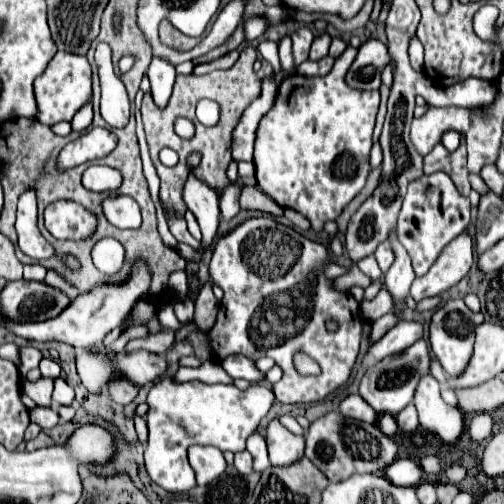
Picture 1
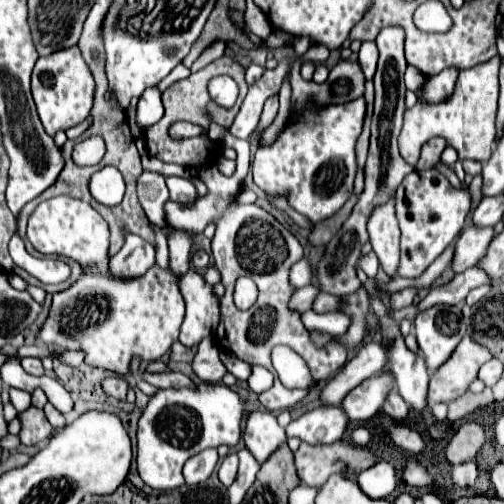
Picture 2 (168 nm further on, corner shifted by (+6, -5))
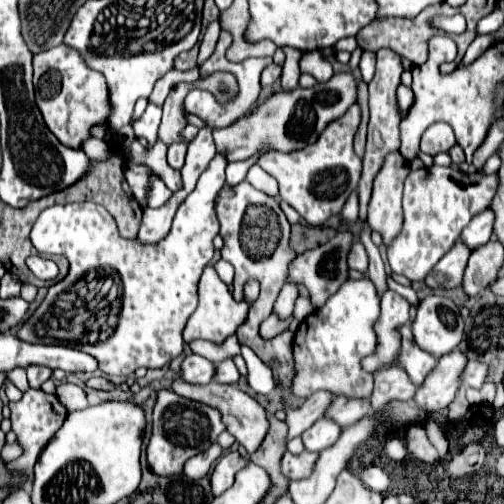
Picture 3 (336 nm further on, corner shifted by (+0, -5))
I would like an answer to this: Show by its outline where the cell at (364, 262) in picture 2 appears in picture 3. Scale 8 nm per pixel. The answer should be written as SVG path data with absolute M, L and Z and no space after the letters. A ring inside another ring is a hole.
M355 241L353 249L351 249L349 265L351 265L351 269L363 271L363 273L367 271L367 267L369 267L369 261L367 261L367 251L365 251L365 247L361 245L361 241Z

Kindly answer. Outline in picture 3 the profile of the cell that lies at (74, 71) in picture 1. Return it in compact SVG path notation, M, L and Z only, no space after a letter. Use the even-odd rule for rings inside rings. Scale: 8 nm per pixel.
M67 45L47 49L33 57L33 83L37 89L37 105L51 133L67 147L81 147L89 137L89 129L107 121L107 85L103 73L91 69L79 51Z

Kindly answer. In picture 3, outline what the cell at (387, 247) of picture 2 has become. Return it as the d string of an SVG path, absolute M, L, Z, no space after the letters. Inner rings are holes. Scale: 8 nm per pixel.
M393 153L391 157L387 157L383 169L375 177L367 225L371 227L371 231L381 233L385 247L389 247L403 229L401 195L407 173L409 163L401 153Z

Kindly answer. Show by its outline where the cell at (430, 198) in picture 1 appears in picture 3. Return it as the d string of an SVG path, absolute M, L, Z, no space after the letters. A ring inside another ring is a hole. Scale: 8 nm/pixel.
M435 165L429 169L423 167L411 171L407 175L403 191L405 213L403 231L391 243L391 249L387 249L393 273L405 275L411 281L425 281L435 263L447 253L447 249L451 249L461 239L463 227L467 227L477 213L491 207L497 187L499 187L497 173L467 175L461 173L455 165L453 167Z

